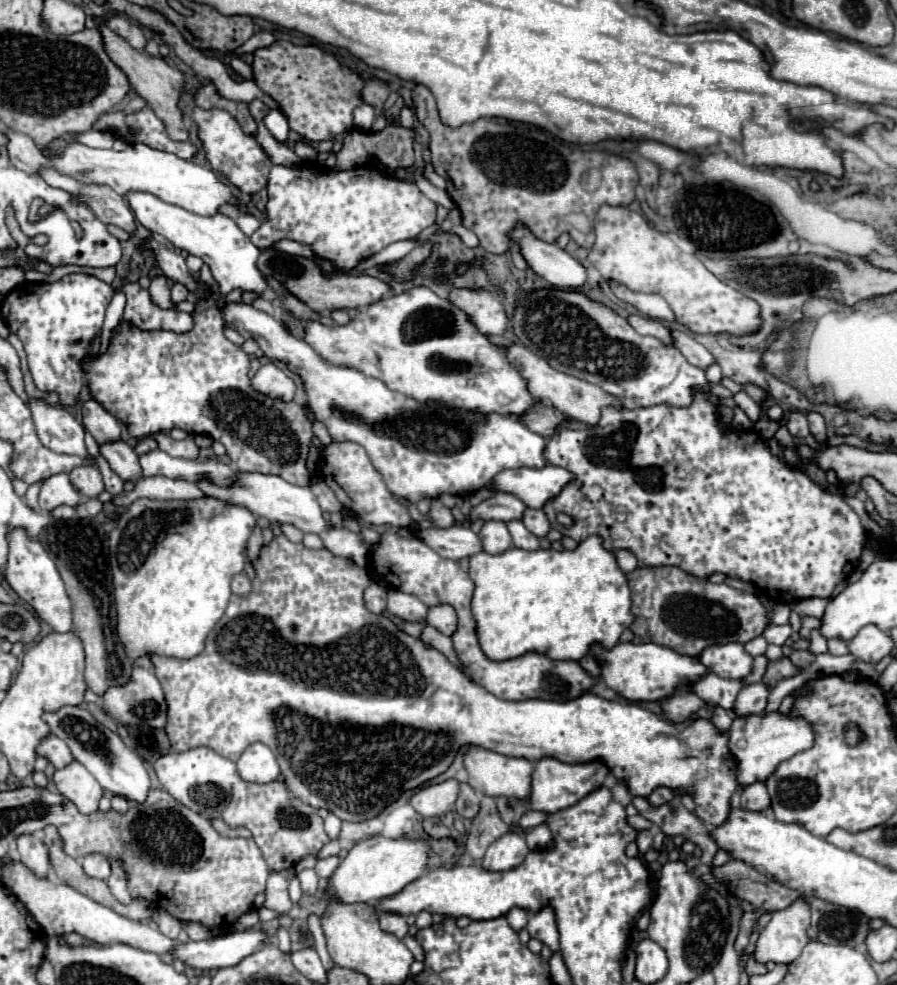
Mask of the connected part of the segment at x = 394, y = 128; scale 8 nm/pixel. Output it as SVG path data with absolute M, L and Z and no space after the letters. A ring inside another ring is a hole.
M388 122L382 132L374 132L374 134L364 132L360 128L352 128L344 134L342 150L338 152L338 162L332 170L334 172L352 170L356 166L362 166L370 156L376 156L376 160L380 160L388 168L410 168L414 164L414 136L416 134L412 128L404 128L402 124L396 122Z

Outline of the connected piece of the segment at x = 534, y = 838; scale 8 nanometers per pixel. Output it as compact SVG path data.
M540 824L536 828L526 828L524 838L526 838L526 844L528 844L530 850L544 850L552 840L550 830L548 830L546 824Z

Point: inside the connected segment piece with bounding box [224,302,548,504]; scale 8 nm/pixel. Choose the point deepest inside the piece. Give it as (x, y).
(422, 450)

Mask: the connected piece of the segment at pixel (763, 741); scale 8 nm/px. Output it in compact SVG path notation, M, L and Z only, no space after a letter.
M766 712L766 714L750 714L736 716L730 728L730 754L738 758L738 782L742 786L754 782L766 782L780 762L792 758L796 752L804 752L814 746L816 730L814 724L802 716L782 714L782 712Z

